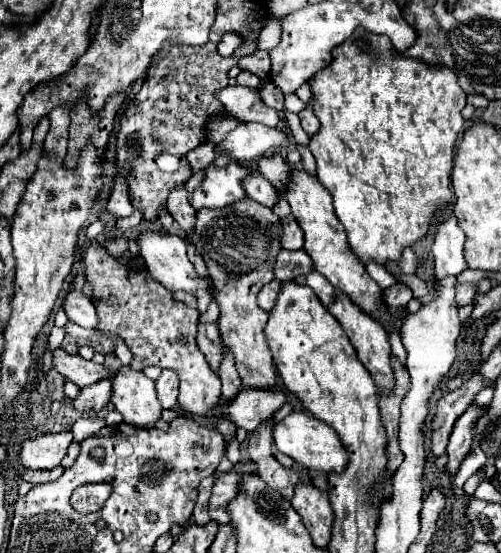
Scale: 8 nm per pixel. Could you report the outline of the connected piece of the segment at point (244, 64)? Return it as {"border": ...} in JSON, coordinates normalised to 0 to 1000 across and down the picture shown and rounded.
{"border":[[[507,92],[503,99],[491,99],[475,110],[475,121],[483,128],[499,128],[507,136],[515,136],[519,143],[535,139],[539,128],[539,107],[535,107],[535,92]]]}

